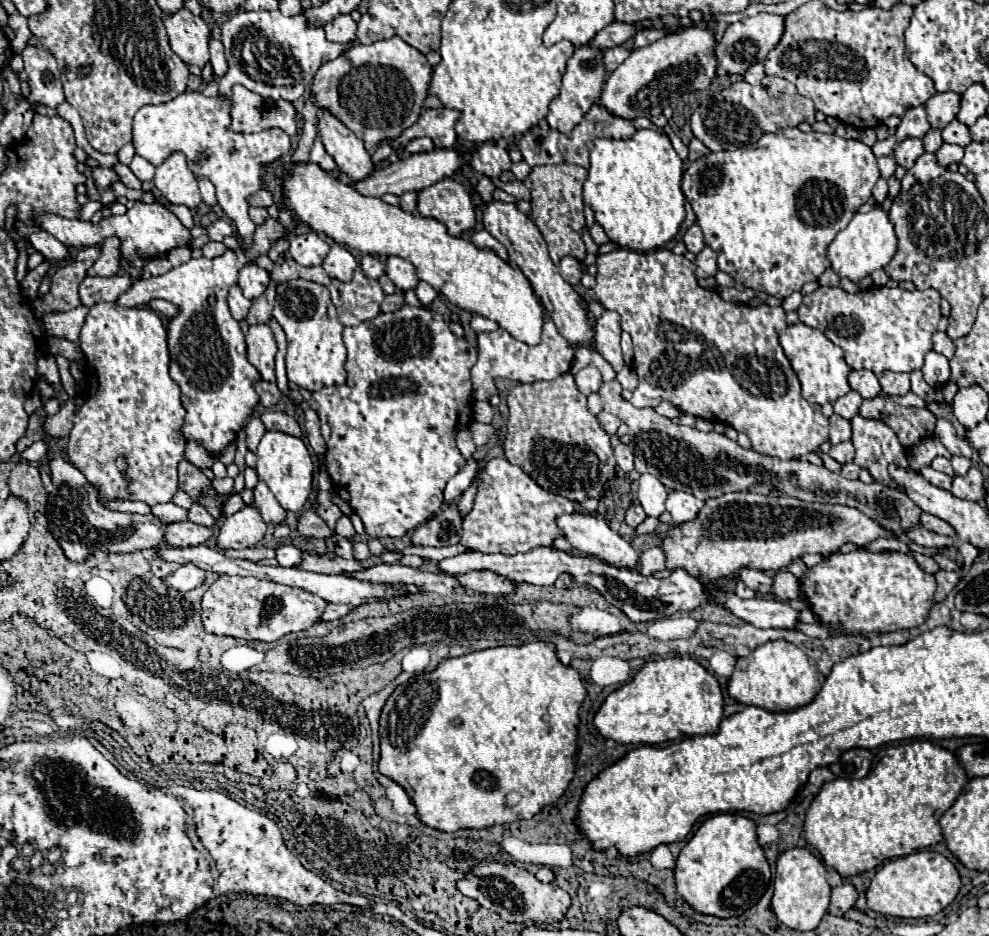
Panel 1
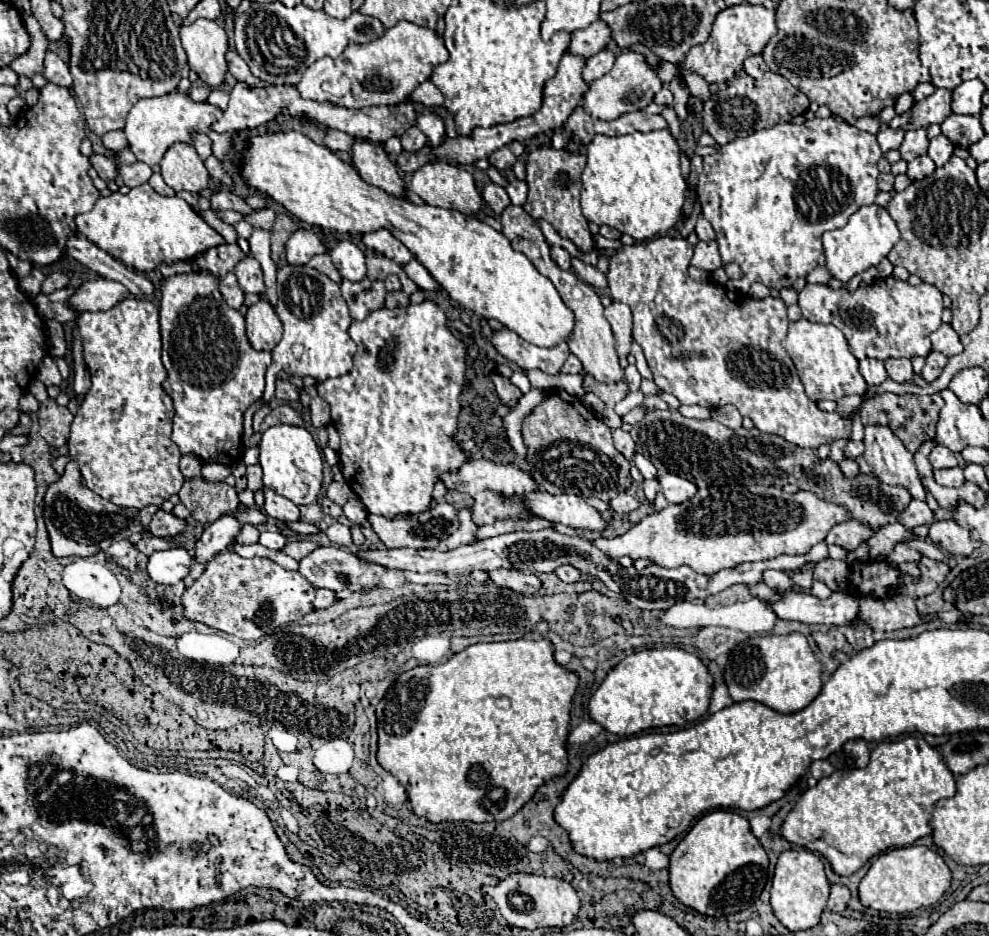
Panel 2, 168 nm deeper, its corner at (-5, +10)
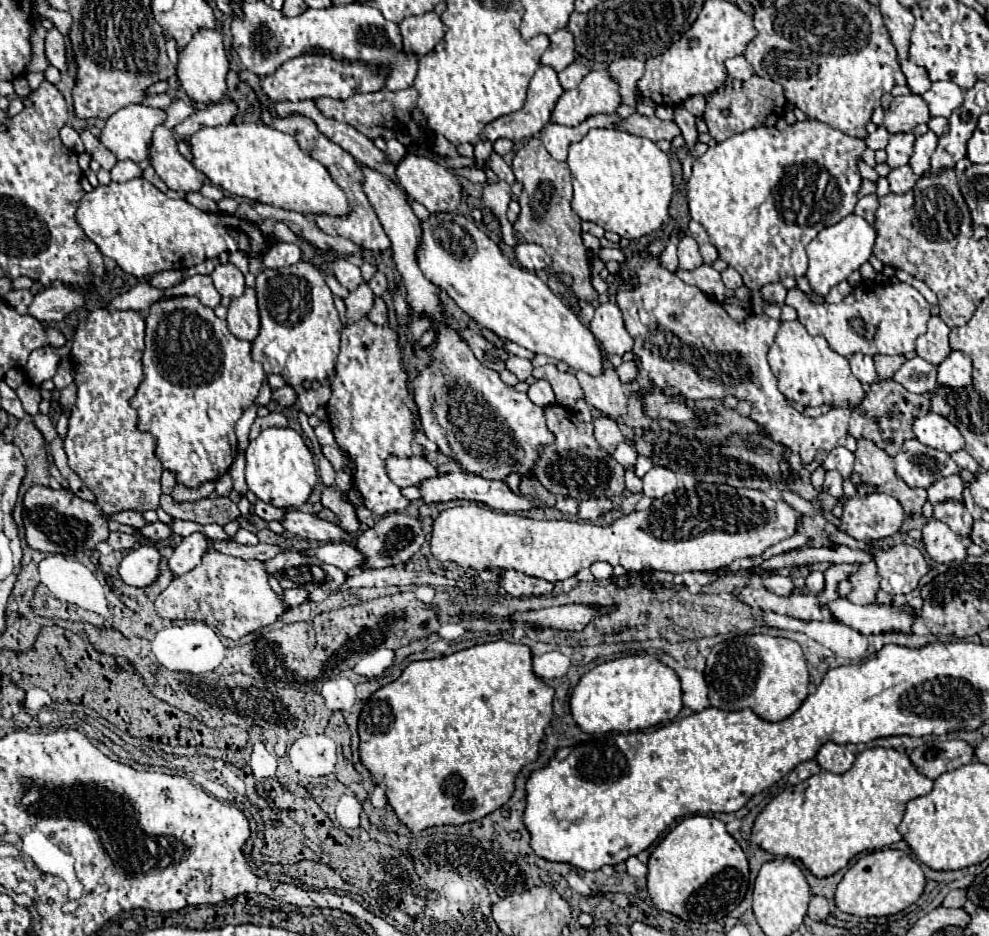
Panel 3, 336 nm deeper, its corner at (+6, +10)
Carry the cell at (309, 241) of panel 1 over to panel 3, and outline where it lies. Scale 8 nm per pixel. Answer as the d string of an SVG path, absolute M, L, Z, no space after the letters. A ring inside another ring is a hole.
M280 243L280 245L270 245L264 251L264 265L270 269L280 269L286 265L294 265L300 261L300 245L298 243Z

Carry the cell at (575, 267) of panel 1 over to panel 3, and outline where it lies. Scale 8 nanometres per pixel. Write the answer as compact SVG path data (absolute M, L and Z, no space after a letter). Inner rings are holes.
M520 243L516 247L516 257L518 257L518 263L522 267L526 267L526 269L532 267L536 271L548 269L550 263L552 263L550 255L540 245L536 245L536 243Z

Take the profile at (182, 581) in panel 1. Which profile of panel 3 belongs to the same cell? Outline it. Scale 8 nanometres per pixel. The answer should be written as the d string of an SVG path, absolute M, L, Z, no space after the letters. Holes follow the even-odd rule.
M140 545L120 563L120 577L132 587L152 585L160 575L162 555L154 545Z

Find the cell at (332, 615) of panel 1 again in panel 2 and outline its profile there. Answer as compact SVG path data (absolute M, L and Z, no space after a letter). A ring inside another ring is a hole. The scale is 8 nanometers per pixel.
M319 589L317 593L315 593L315 599L313 599L313 607L315 609L325 609L325 607L331 607L333 603L335 603L337 599L335 599L335 593L333 591L329 591L329 589Z

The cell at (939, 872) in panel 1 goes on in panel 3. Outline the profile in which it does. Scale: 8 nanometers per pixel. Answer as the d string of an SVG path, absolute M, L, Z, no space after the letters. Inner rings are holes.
M898 849L874 851L860 857L838 883L836 889L836 905L840 911L858 915L858 917L882 917L896 915L902 909L910 907L918 901L926 887L926 875L918 861L908 857Z

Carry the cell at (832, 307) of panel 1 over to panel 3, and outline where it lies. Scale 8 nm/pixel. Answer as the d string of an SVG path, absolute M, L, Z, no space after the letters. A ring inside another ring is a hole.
M862 281L838 305L812 303L804 291L794 287L788 289L786 305L796 309L798 321L810 335L822 333L828 345L844 357L850 357L854 353L872 357L878 353L904 355L908 351L914 351L916 339L926 331L926 323L930 319L928 301L914 287L900 281Z

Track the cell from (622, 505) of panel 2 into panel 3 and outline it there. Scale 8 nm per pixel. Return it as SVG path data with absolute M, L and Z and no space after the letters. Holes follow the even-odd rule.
M588 499L588 501L580 503L578 517L584 519L584 521L592 521L592 519L598 519L600 515L604 515L610 509L612 509L610 499Z

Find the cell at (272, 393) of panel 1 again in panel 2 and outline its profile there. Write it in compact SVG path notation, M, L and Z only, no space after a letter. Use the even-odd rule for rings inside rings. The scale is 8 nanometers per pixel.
M277 379L277 399L283 401L299 401L299 389L295 385L291 385L287 379Z

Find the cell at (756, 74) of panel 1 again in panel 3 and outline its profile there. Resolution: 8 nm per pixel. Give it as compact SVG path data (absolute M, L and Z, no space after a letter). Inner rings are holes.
M732 57L726 61L726 69L728 69L728 75L734 77L734 79L740 79L740 81L746 81L754 75L752 71L752 65L746 61L746 57Z

